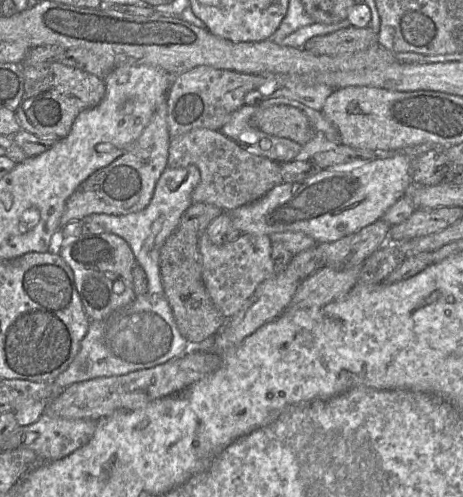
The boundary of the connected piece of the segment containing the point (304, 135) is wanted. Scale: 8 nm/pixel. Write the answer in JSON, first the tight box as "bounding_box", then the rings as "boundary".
{"bounding_box":[249,105,315,146],"boundary":[[[273,105],[262,109],[249,122],[250,127],[274,136],[283,137],[304,146],[315,136],[307,116],[288,105]]]}

